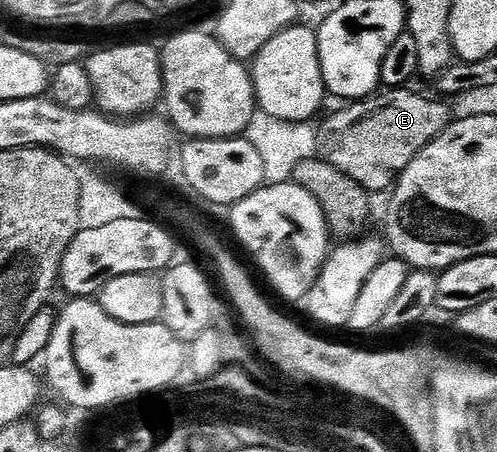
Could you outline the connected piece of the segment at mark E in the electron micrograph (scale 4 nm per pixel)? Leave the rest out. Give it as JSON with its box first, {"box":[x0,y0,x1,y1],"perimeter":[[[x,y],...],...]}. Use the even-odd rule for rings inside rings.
{"box":[320,89,453,193],"perimeter":[[[388,89],[369,98],[349,102],[341,111],[336,111],[320,127],[320,155],[323,160],[336,169],[340,169],[347,177],[353,178],[369,193],[387,192],[400,178],[401,173],[418,157],[420,151],[430,145],[453,122],[453,108],[439,98],[427,99],[411,89]]]}

